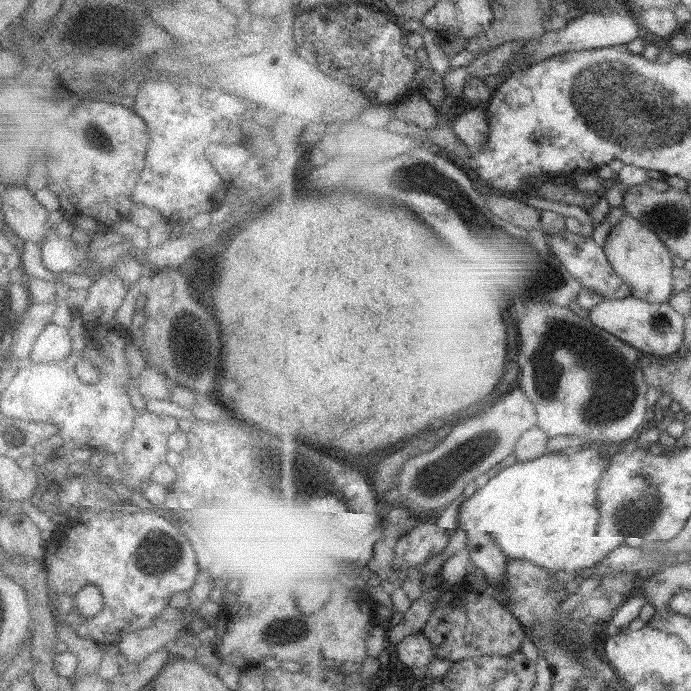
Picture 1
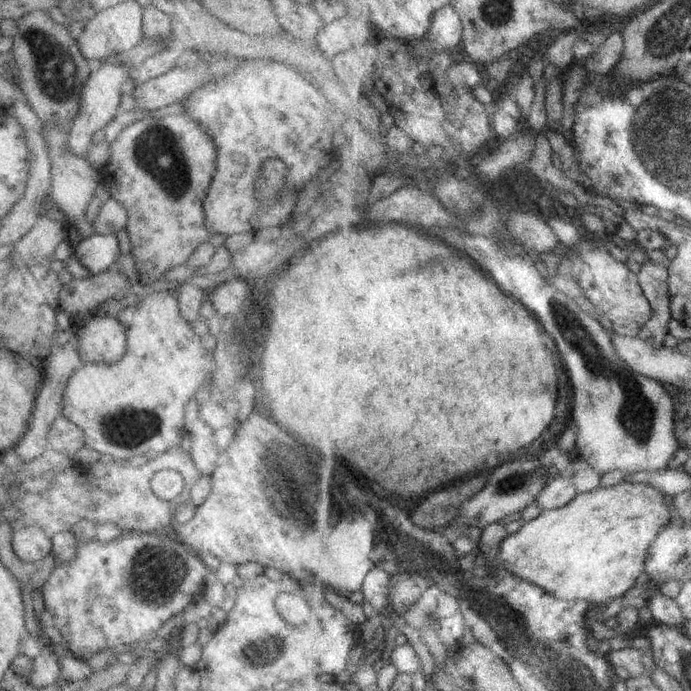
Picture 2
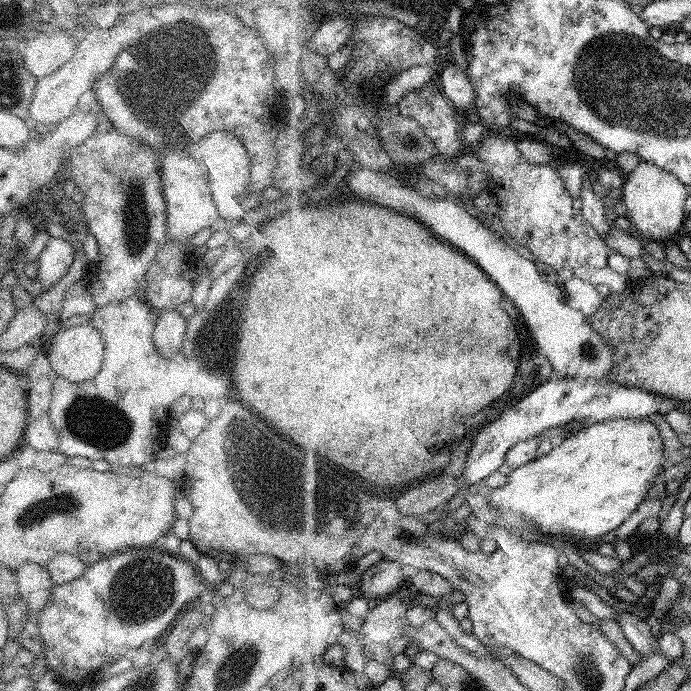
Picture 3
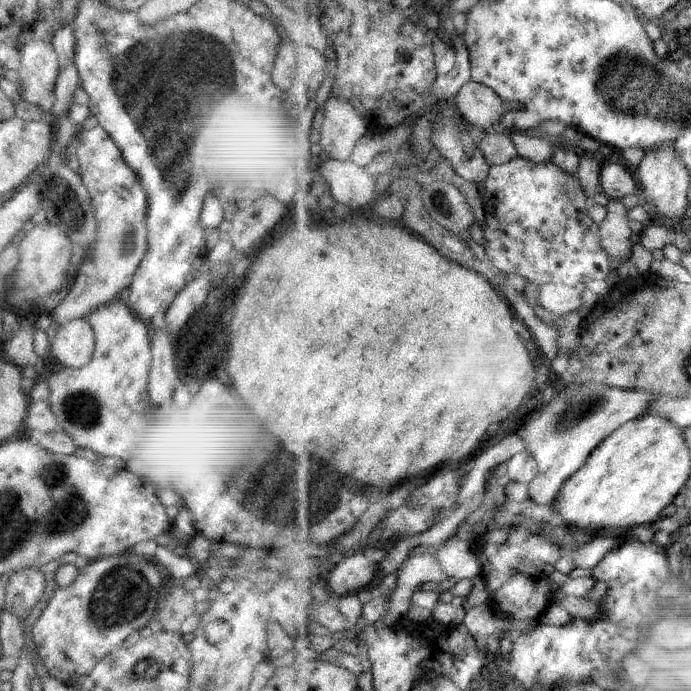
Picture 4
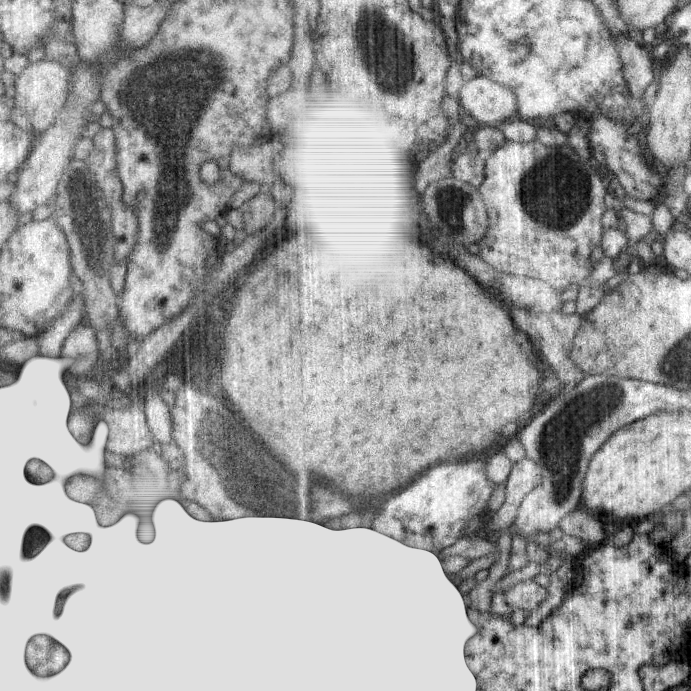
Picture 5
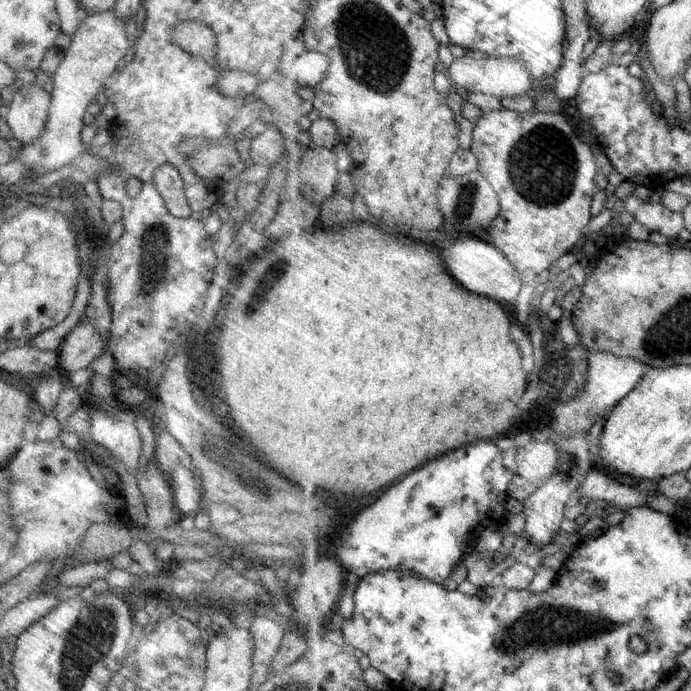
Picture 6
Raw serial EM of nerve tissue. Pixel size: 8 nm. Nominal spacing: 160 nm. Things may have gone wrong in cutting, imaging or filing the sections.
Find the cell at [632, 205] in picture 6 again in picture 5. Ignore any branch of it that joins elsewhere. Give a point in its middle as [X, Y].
[683, 252]

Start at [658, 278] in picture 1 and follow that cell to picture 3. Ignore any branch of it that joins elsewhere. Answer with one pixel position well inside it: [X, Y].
[654, 200]

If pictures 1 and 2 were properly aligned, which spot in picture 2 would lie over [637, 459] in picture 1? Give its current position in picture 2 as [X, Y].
[675, 507]

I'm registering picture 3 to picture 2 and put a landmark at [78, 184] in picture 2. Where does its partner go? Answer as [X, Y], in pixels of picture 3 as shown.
[39, 193]

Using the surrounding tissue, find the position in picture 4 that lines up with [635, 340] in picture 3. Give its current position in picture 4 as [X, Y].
[643, 349]

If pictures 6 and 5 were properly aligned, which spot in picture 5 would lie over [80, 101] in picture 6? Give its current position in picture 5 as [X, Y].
[91, 100]

